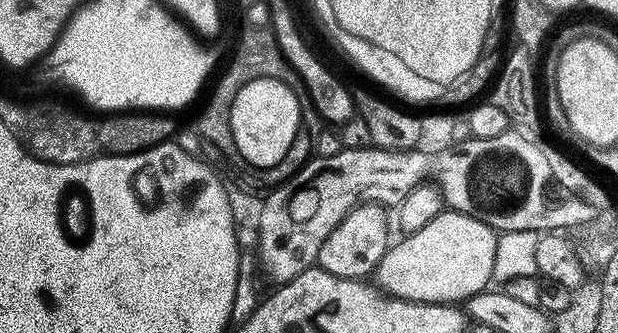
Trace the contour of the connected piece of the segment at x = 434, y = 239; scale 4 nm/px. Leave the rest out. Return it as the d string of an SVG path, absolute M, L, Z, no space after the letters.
M440 211L421 231L406 234L390 246L373 272L373 281L382 292L390 297L407 301L424 301L426 304L463 303L492 284L494 253L497 240L496 230L469 214Z

